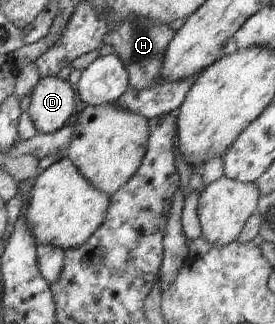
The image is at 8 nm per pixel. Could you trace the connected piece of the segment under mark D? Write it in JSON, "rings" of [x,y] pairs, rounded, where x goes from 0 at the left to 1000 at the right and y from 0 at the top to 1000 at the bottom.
{"rings":[[[211,238],[149,244],[105,299],[105,349],[142,410],[189,410],[229,395],[273,340],[273,269]]]}

